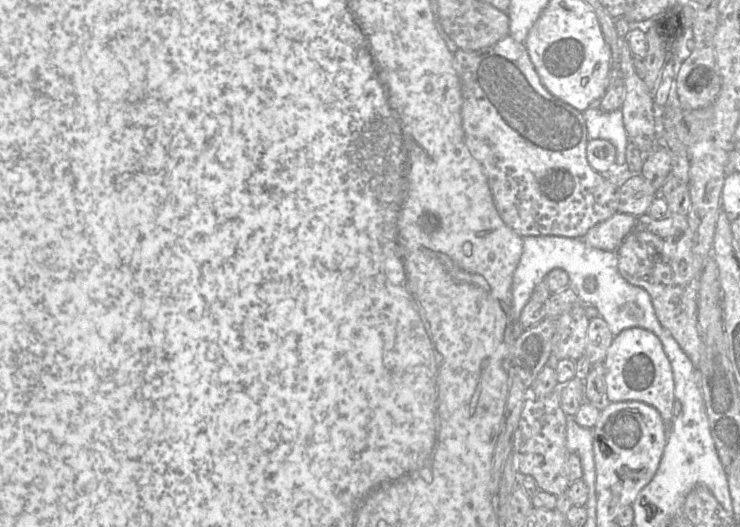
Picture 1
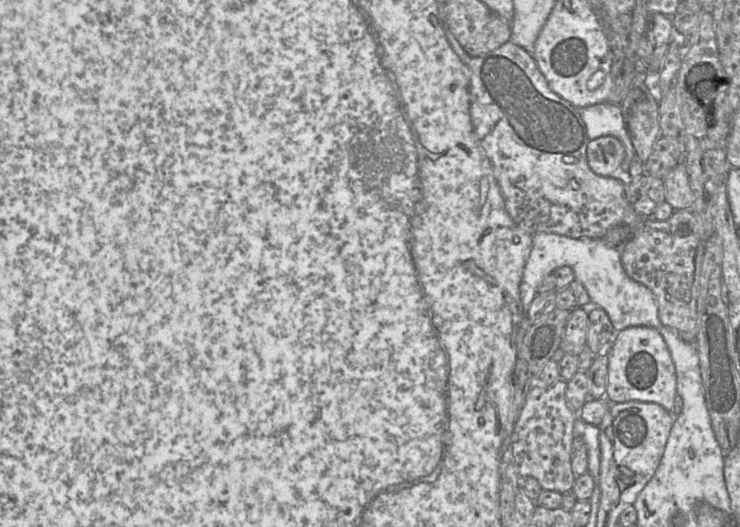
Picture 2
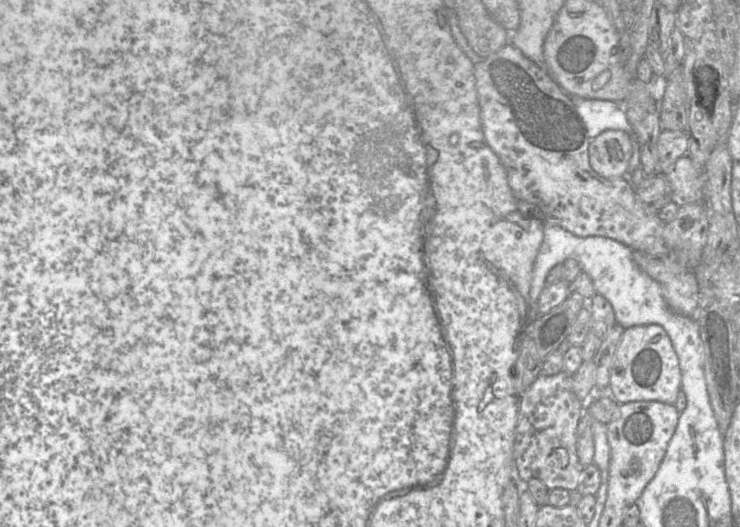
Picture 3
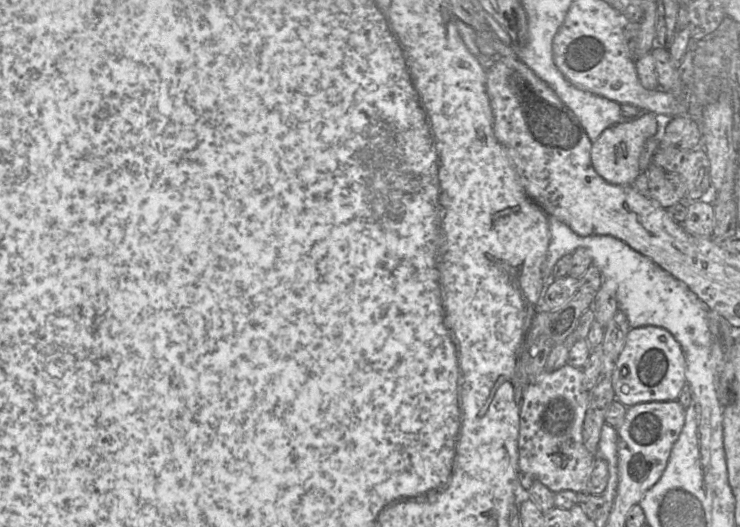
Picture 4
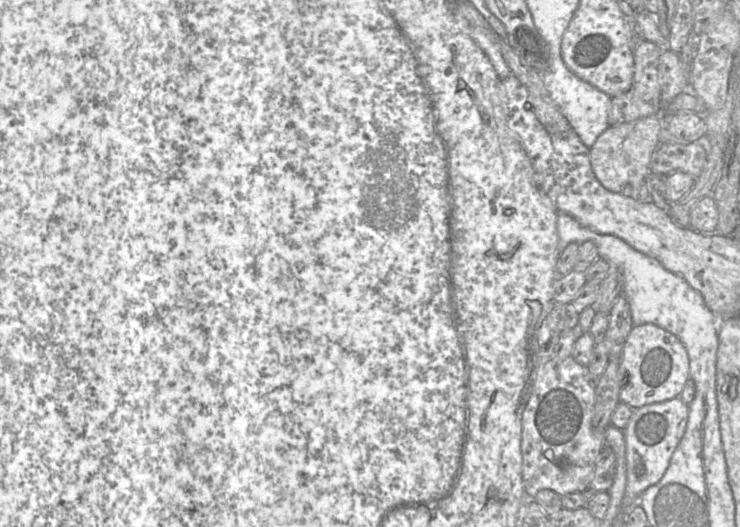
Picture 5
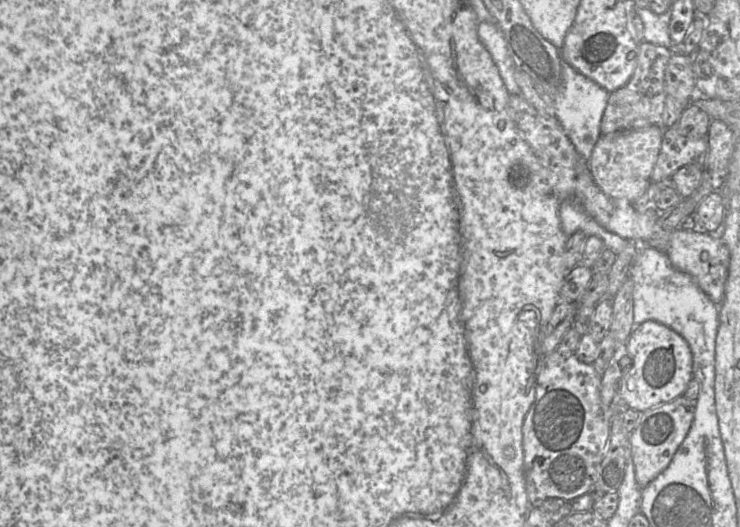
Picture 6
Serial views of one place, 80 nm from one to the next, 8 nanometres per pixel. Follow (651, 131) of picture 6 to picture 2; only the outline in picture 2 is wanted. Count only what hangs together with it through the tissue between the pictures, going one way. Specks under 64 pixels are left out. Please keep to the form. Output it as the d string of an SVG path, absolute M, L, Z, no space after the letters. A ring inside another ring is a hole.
M600 136L588 143L588 165L597 175L612 176L620 169L624 159L624 145L614 136Z

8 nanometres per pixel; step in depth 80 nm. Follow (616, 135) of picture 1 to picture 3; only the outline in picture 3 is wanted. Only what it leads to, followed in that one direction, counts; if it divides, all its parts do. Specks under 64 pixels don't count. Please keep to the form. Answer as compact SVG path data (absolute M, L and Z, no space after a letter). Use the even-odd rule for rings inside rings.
M571 96L571 99L590 140L606 130L622 130L631 136L633 151L627 173L632 174L640 166L640 148L633 128L623 111L623 104L611 100L586 99L577 96Z

